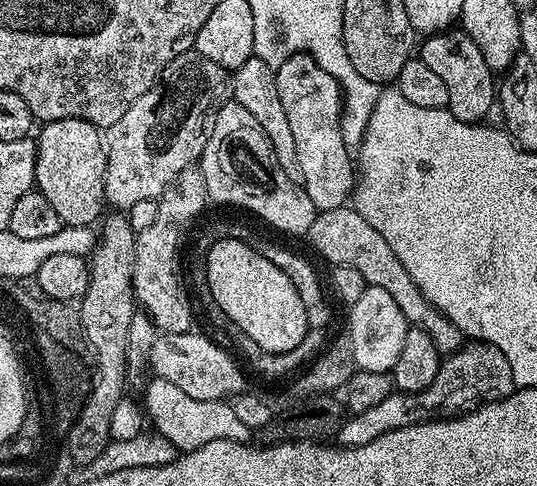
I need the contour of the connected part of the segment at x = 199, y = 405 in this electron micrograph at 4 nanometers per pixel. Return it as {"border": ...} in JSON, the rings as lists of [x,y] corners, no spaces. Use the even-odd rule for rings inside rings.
{"border":[[[153,376],[151,380],[142,389],[147,420],[149,422],[152,420],[151,428],[165,437],[177,451],[197,449],[216,439],[242,442],[249,440],[250,430],[246,427],[246,423],[242,423],[242,419],[238,419],[238,415],[234,415],[234,407],[227,400],[193,399],[174,383],[166,383],[166,379]]]}

